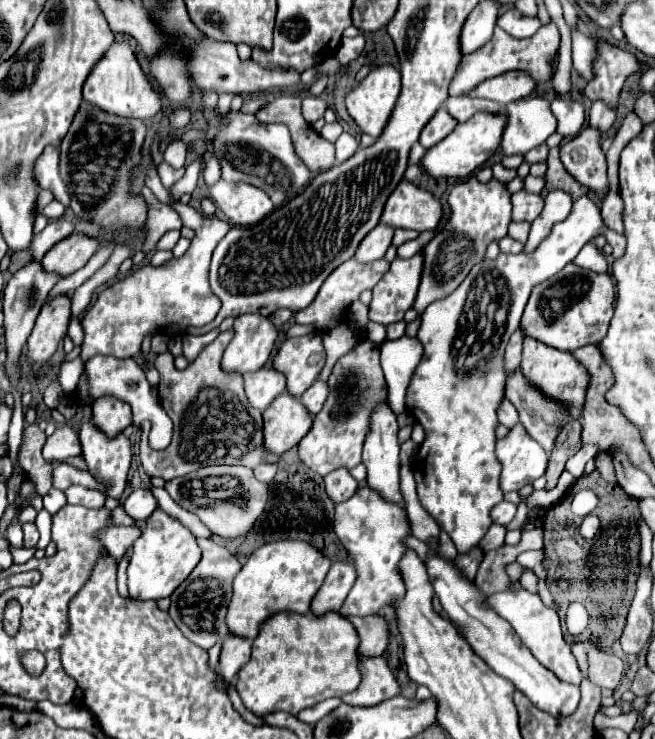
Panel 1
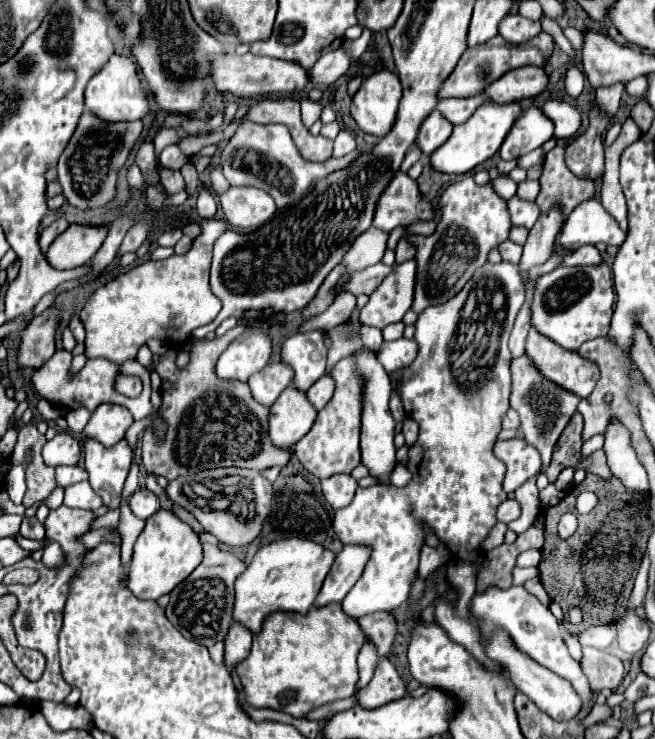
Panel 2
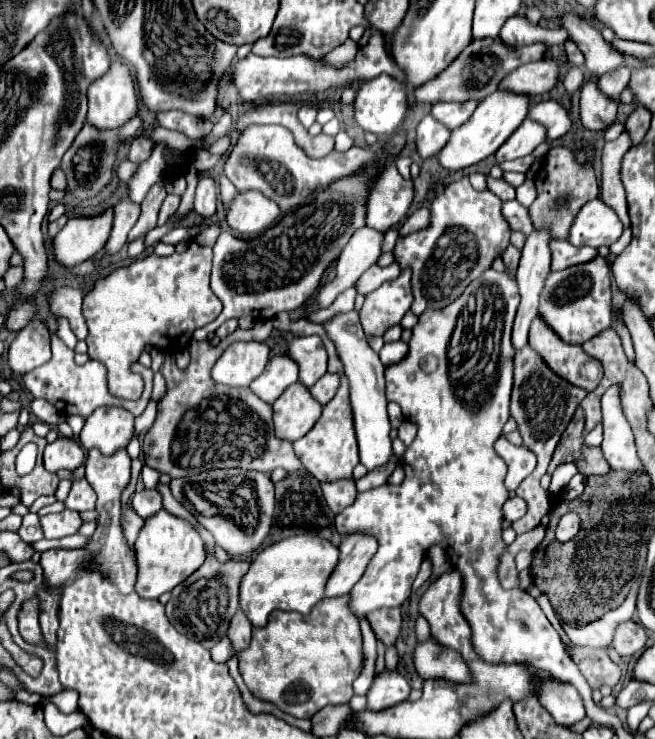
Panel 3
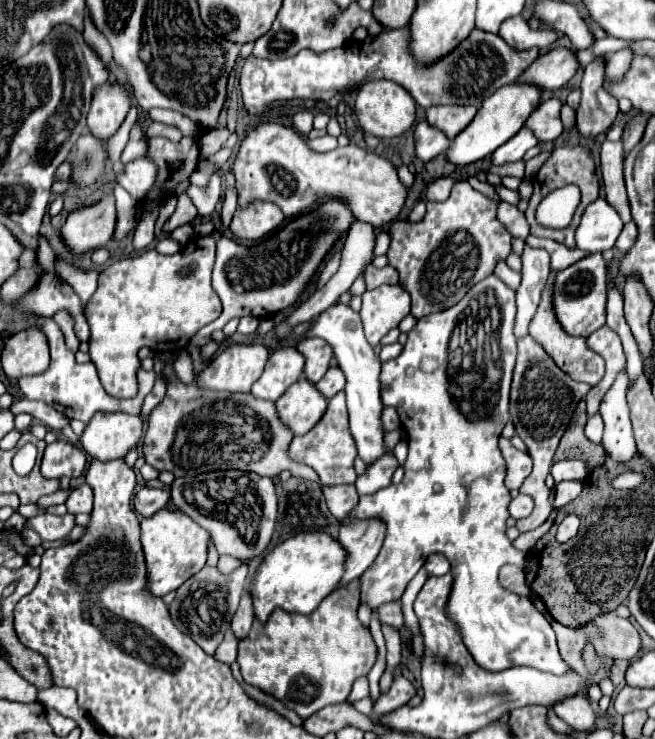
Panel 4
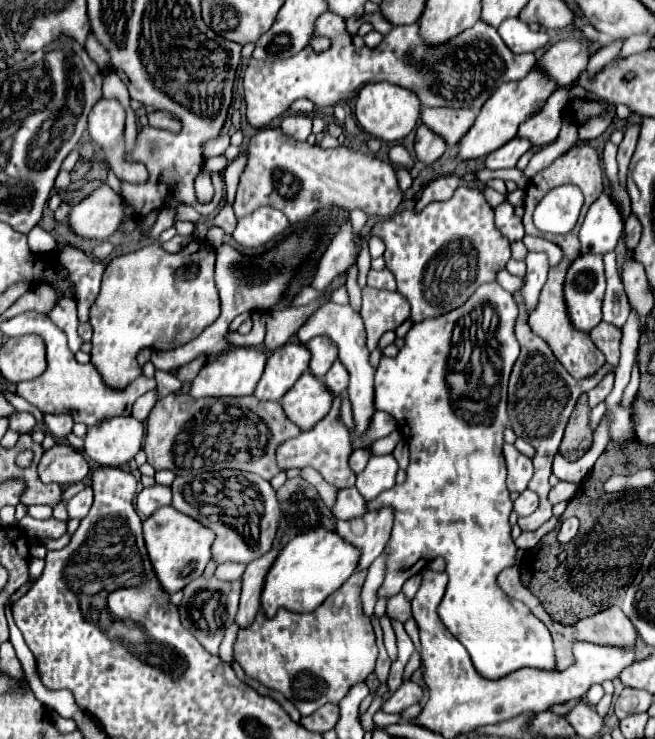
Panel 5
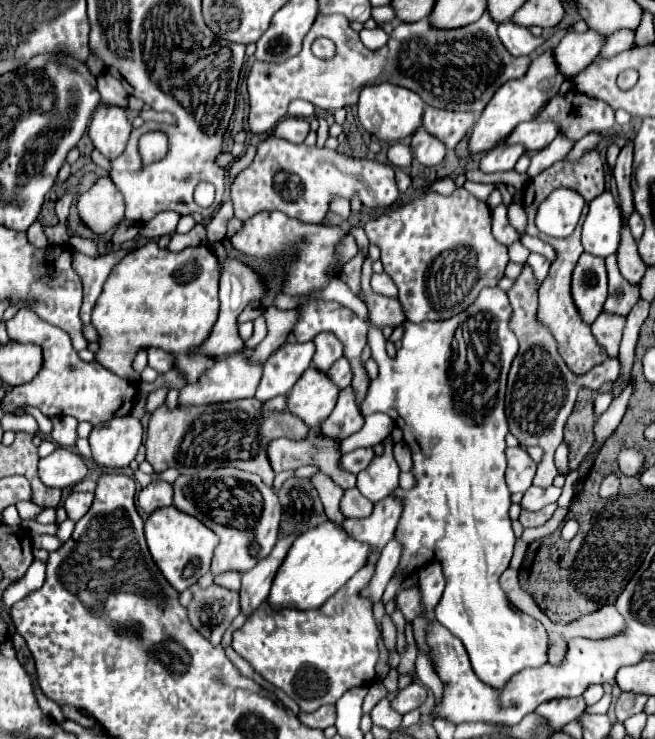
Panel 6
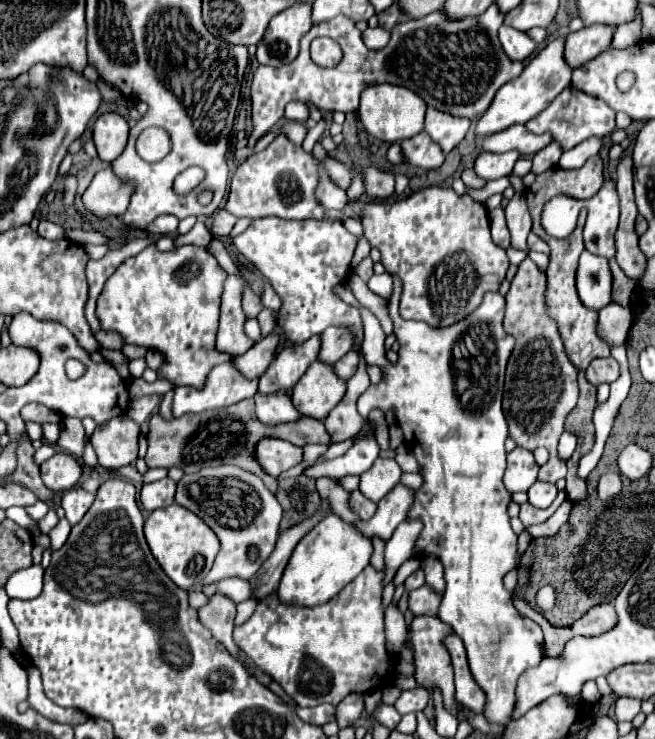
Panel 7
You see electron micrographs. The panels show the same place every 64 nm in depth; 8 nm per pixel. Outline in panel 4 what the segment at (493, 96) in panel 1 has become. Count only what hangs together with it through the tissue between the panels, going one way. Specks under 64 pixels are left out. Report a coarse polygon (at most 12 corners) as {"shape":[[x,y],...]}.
{"shape":[[574,50],[538,56],[518,82],[544,90],[568,84],[582,66]]}

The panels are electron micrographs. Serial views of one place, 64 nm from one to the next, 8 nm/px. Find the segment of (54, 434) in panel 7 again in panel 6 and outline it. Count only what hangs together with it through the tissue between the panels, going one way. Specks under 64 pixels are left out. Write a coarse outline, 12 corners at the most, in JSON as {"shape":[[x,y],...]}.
{"shape":[[26,405],[20,410],[35,417],[41,433],[51,435],[52,422],[38,408]]}

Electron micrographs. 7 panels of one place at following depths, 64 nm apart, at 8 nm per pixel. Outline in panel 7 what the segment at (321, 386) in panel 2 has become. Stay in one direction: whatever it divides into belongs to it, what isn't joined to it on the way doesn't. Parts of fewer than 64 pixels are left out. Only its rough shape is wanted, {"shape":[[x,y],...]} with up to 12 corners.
{"shape":[[352,350],[334,364],[342,380],[356,372],[360,352]]}

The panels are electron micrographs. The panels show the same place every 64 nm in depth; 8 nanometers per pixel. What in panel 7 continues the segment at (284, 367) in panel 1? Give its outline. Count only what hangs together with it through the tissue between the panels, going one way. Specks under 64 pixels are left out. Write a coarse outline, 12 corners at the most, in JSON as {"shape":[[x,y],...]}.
{"shape":[[348,328],[322,332],[320,360],[334,364],[352,350]]}

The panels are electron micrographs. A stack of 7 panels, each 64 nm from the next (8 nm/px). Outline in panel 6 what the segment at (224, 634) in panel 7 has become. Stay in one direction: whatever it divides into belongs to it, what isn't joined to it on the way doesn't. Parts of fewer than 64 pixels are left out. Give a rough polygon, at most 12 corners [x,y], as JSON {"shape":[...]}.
{"shape":[[194,584],[192,626],[212,644],[240,612],[238,594]]}

